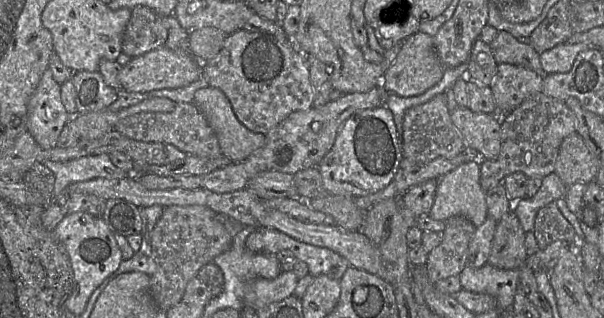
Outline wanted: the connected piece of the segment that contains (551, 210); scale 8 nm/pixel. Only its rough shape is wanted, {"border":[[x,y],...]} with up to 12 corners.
{"border":[[555,202],[538,211],[532,233],[538,251],[555,241],[578,244]]}

